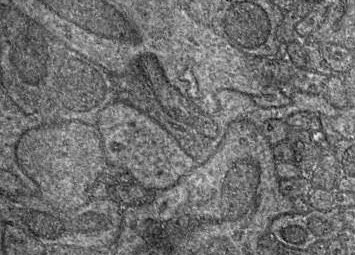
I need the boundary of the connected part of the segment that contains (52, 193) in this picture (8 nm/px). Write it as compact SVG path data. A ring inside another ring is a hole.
M80 121L41 125L28 130L16 145L16 157L25 174L38 184L39 197L62 211L86 204L91 199L92 186L108 166L96 125Z

